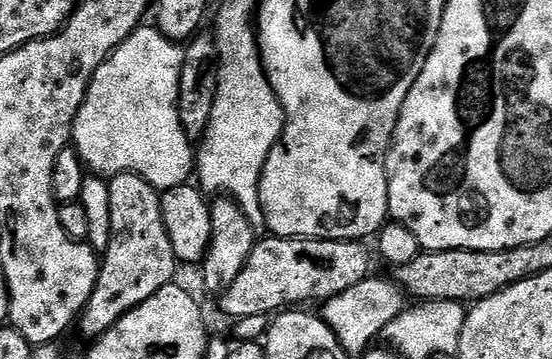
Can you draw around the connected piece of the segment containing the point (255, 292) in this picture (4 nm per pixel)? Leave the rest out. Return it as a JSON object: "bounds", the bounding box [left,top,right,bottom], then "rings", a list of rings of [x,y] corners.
{"bounds":[219,236,372,320],"rings":[[[264,236],[257,241],[250,252],[250,260],[246,260],[246,268],[238,272],[234,284],[219,295],[220,310],[231,320],[239,320],[246,316],[272,316],[285,308],[296,308],[300,302],[308,302],[311,298],[327,300],[338,296],[338,292],[346,292],[346,288],[354,288],[362,279],[369,277],[372,258],[363,241],[343,242],[329,238],[278,238]]]}

